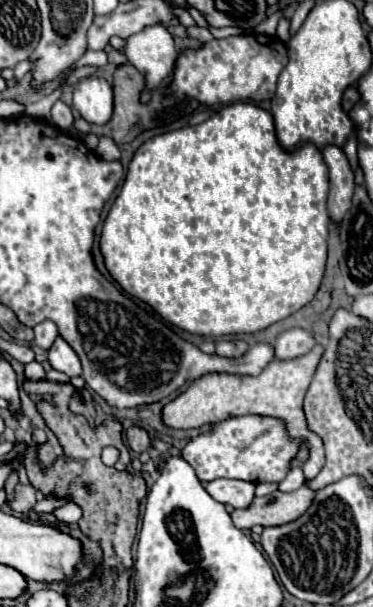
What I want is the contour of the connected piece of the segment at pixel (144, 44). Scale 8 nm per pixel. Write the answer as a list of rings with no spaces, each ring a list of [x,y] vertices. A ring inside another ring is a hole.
[[[150,25],[138,35],[128,37],[122,53],[146,79],[146,95],[142,95],[142,99],[150,99],[160,83],[170,75],[176,59],[174,39],[162,25]]]

